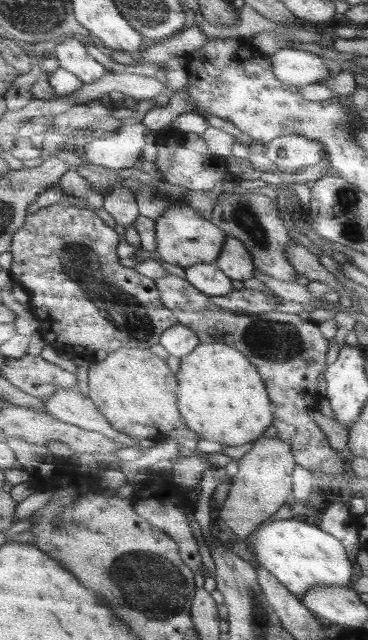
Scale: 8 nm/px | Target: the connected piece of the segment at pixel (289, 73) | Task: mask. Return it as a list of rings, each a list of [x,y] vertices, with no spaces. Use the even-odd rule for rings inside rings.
[[[287,48],[271,56],[271,60],[277,78],[291,86],[305,87],[331,77],[327,62],[313,52]]]

